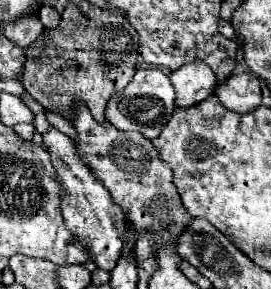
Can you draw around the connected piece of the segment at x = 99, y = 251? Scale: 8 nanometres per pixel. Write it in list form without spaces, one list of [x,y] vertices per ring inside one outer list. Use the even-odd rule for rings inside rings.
[[[50,127],[42,137],[48,153],[52,155],[52,165],[56,167],[58,179],[66,191],[66,197],[62,199],[64,223],[72,233],[76,233],[76,237],[84,245],[88,245],[88,249],[94,255],[94,263],[104,271],[112,271],[122,255],[122,247],[126,245],[126,241],[134,241],[126,233],[124,211],[112,201],[112,195],[108,193],[108,189],[104,189],[104,185],[100,185],[94,173],[84,165],[70,137],[60,133],[56,127]]]

